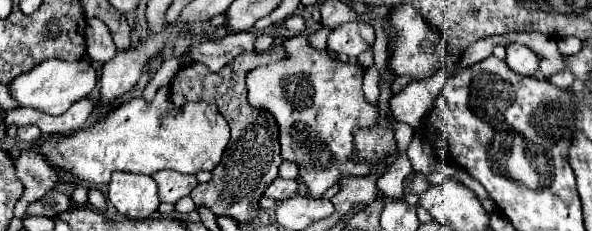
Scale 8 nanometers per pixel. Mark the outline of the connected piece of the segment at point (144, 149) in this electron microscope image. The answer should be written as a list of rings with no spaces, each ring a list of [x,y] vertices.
[[[160,87],[152,103],[146,103],[142,97],[130,99],[128,103],[110,111],[102,121],[94,121],[94,123],[86,125],[84,129],[78,129],[70,135],[40,137],[32,149],[36,153],[40,153],[52,167],[60,167],[60,169],[72,173],[74,177],[84,179],[94,185],[100,185],[100,183],[108,185],[110,175],[114,171],[128,171],[128,173],[142,173],[142,175],[152,175],[162,169],[172,169],[178,173],[212,171],[220,163],[220,157],[228,145],[228,139],[230,139],[228,123],[220,115],[220,111],[214,103],[200,101],[200,103],[186,103],[184,107],[176,107],[170,101],[168,87]]]

